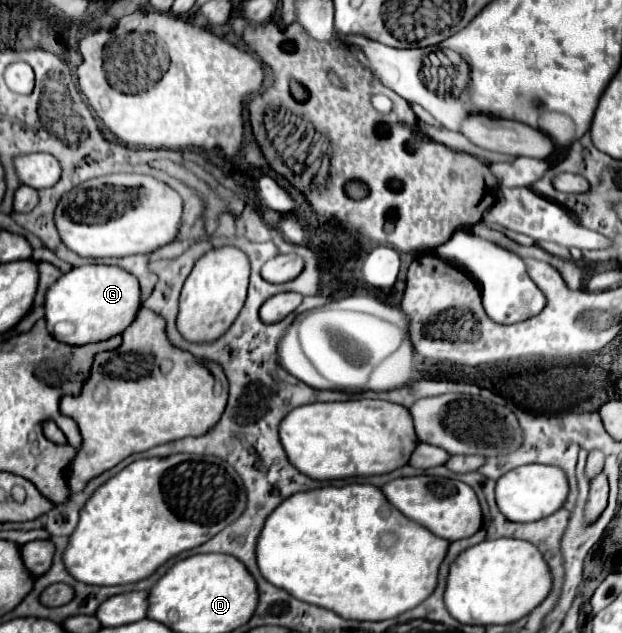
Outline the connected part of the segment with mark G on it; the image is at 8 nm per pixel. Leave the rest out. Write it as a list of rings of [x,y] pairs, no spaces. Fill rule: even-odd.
[[[83,265],[61,275],[45,295],[45,319],[49,333],[67,345],[87,345],[121,335],[141,307],[139,281],[113,265]]]

